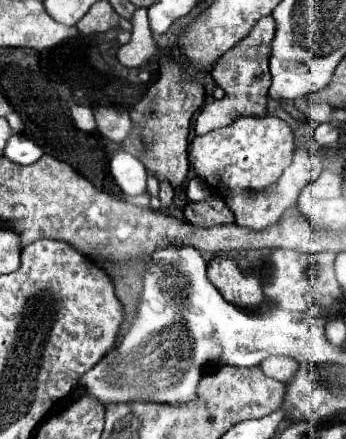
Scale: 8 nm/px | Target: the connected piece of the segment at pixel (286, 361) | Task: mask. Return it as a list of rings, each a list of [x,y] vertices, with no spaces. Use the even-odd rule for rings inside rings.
[[[270,356],[260,364],[260,368],[266,376],[280,380],[280,382],[288,382],[296,374],[298,362],[290,356]]]

